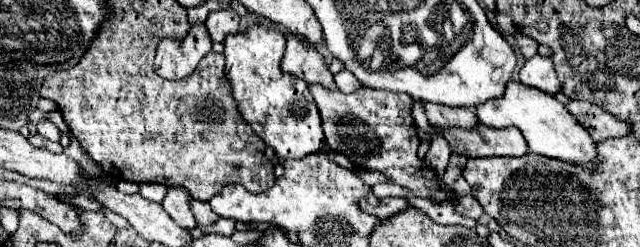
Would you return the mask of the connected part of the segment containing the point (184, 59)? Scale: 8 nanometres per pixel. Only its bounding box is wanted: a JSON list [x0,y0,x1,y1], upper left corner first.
[154,25,212,79]

